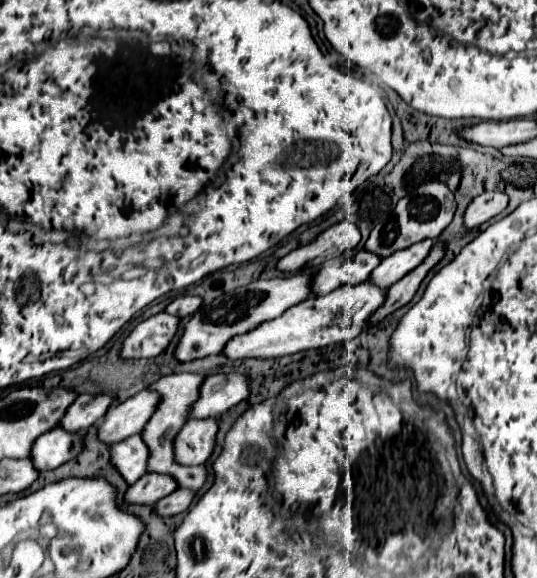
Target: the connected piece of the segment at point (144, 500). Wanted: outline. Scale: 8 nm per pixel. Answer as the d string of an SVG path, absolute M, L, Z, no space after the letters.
M148 473L140 477L134 485L130 485L130 489L126 491L126 501L140 503L140 505L154 505L176 489L178 483L174 477L164 473Z

